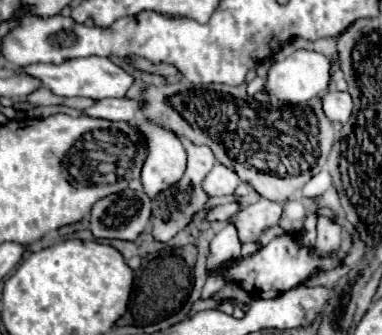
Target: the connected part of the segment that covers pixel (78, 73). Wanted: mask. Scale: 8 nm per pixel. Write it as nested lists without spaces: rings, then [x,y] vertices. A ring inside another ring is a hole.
[[[83,57],[83,59],[69,59],[61,65],[27,65],[21,69],[23,73],[41,81],[43,87],[53,91],[59,97],[89,97],[89,99],[103,99],[103,97],[123,97],[127,89],[133,85],[133,75],[121,69],[119,65],[111,63],[107,57]]]

